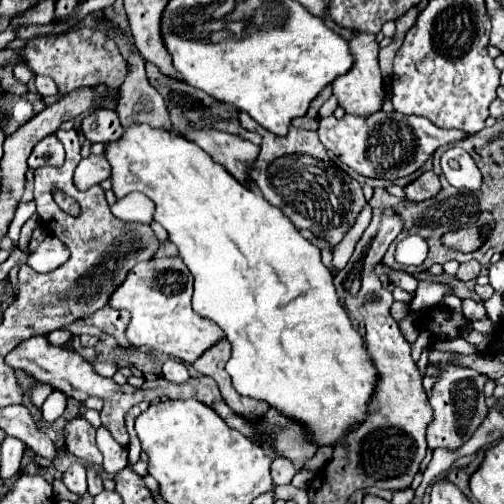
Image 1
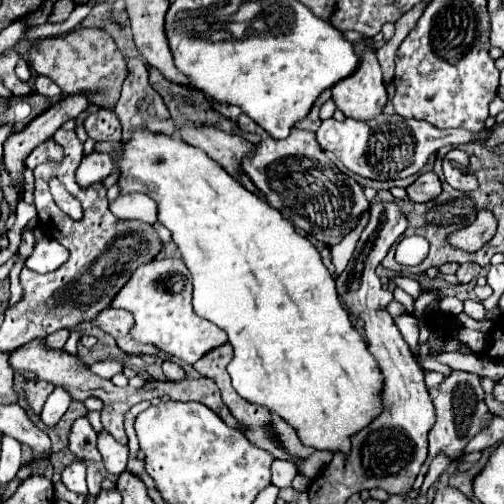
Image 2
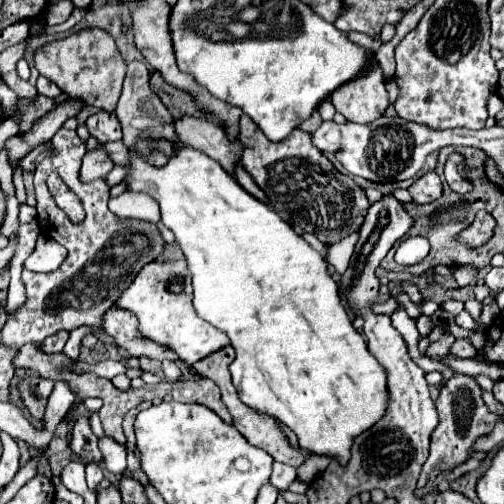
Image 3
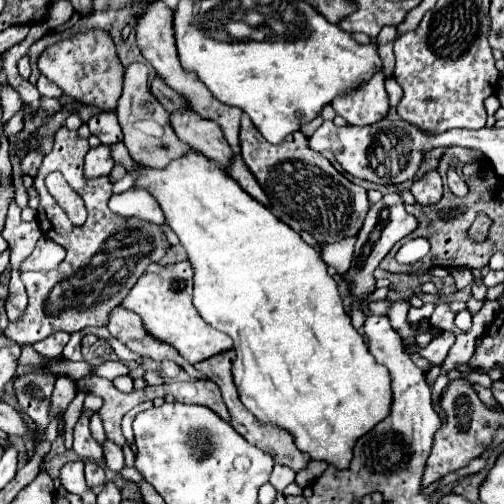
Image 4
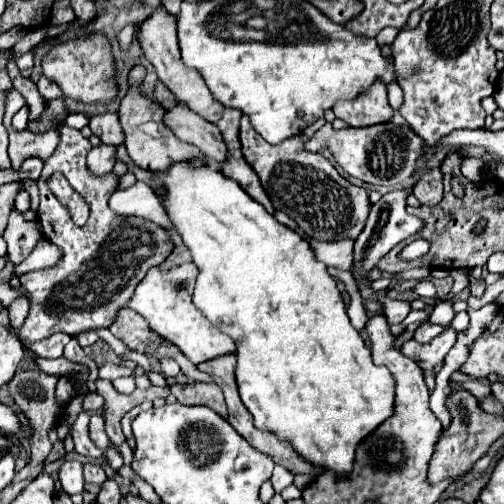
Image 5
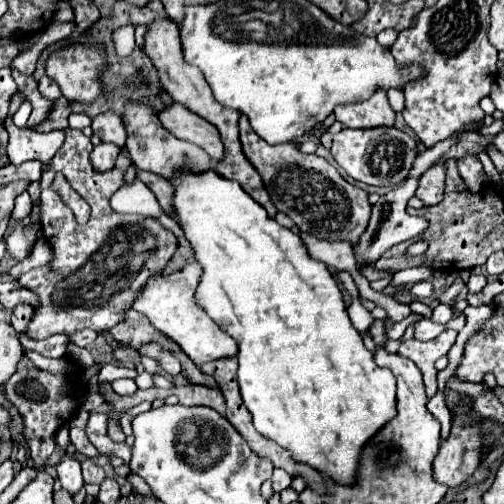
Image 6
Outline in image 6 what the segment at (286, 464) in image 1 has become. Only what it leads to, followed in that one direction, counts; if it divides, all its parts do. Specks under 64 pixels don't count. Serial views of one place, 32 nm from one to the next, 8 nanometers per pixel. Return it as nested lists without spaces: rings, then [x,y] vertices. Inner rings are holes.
[[[274,468],[274,474],[272,474],[272,486],[274,486],[274,492],[282,492],[284,488],[288,488],[292,484],[292,476],[288,476],[282,468]]]

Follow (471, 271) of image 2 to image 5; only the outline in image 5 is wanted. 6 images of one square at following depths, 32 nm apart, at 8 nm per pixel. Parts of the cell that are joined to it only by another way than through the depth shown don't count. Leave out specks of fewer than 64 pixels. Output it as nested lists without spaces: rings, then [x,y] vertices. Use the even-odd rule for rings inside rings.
[[[450,270],[450,276],[454,278],[452,294],[458,294],[462,288],[466,288],[470,284],[470,272],[468,270]]]

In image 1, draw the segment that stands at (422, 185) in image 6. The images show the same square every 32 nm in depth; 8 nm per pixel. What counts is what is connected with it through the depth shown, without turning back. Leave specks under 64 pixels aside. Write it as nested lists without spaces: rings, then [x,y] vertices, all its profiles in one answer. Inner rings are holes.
[[[424,172],[420,178],[404,186],[404,192],[408,200],[414,200],[414,202],[428,200],[440,192],[440,178],[434,172]]]

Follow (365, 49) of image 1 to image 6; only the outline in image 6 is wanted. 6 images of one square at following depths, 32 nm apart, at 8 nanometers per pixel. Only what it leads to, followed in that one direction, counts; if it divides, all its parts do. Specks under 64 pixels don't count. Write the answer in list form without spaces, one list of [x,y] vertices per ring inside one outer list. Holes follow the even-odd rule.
[[[378,88],[368,100],[340,104],[334,108],[336,120],[340,120],[346,128],[374,128],[394,124],[394,110],[388,104],[386,90]]]

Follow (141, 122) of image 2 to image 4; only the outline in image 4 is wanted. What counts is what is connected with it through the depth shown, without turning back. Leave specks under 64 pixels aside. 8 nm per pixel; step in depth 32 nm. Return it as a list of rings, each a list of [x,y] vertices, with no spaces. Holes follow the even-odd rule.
[[[134,62],[126,68],[124,76],[124,92],[118,100],[116,116],[120,120],[122,132],[124,132],[124,144],[130,150],[130,156],[134,160],[140,160],[142,164],[148,164],[152,168],[164,168],[168,160],[184,154],[190,150],[188,144],[180,142],[174,134],[168,116],[170,112],[158,102],[158,98],[148,88],[148,68],[142,62]]]

